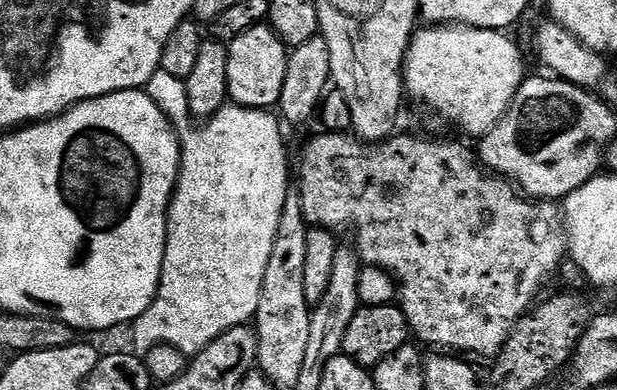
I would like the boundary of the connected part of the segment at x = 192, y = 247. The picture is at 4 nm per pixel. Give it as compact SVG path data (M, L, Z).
M225 104L207 121L197 125L200 126L197 130L191 124L193 125L187 113L182 112L177 118L174 118L174 129L180 139L180 176L176 180L172 203L168 206L168 239L164 245L164 263L160 273L160 283L150 308L146 312L142 312L142 316L138 316L130 326L132 342L136 345L134 350L140 356L148 354L150 348L155 346L173 346L186 356L195 356L201 354L214 339L225 334L230 328L251 323L255 319L258 300L262 296L262 276L266 276L266 264L270 264L270 252L274 252L274 240L278 236L282 208L290 193L288 150L284 147L284 134L280 131L281 123L275 113L268 110L245 110L242 106Z

